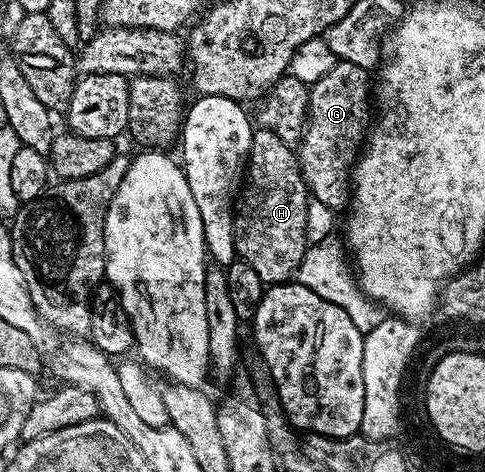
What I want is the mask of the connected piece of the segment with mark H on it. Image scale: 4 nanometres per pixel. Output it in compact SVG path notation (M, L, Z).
M254 130L243 186L233 212L233 236L236 258L251 265L265 284L284 283L296 276L307 248L310 198L296 150L275 133Z

